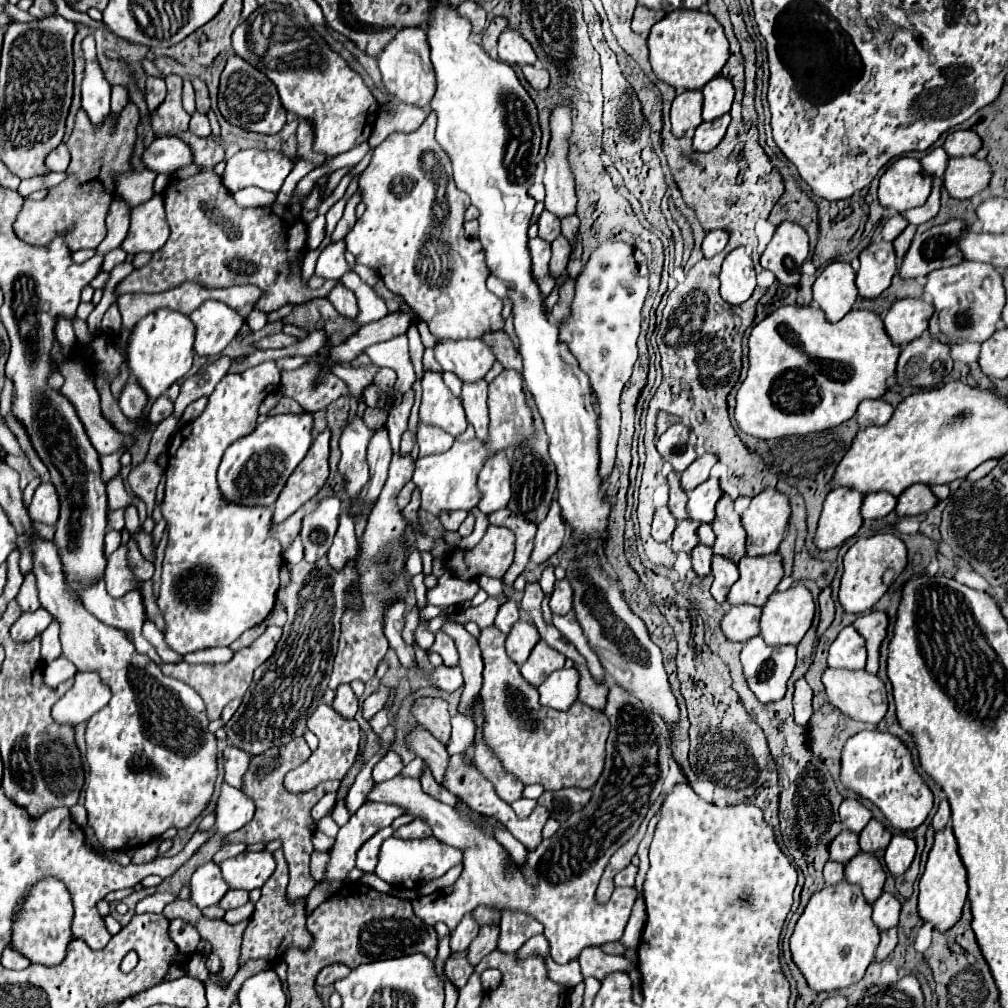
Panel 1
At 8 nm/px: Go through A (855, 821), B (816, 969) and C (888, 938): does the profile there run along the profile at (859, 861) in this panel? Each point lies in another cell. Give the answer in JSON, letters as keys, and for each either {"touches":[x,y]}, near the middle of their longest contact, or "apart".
{"A":"apart","B":{"touches":[861,890]},"C":"apart"}

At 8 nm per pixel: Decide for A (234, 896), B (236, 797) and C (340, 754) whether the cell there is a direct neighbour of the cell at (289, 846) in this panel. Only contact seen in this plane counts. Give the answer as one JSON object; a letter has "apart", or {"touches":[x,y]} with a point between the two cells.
{"A":"apart","B":{"touches":[252,815]},"C":{"touches":[307,790]}}

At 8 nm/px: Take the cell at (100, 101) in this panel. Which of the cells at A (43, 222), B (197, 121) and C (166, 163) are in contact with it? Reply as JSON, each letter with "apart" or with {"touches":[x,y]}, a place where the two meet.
{"A":{"touches":[91,122]},"B":"apart","C":"apart"}

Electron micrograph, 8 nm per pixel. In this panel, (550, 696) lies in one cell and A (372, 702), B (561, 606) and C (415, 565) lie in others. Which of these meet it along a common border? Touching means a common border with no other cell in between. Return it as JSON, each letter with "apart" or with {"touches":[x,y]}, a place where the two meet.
{"A":"apart","B":"apart","C":"apart"}

